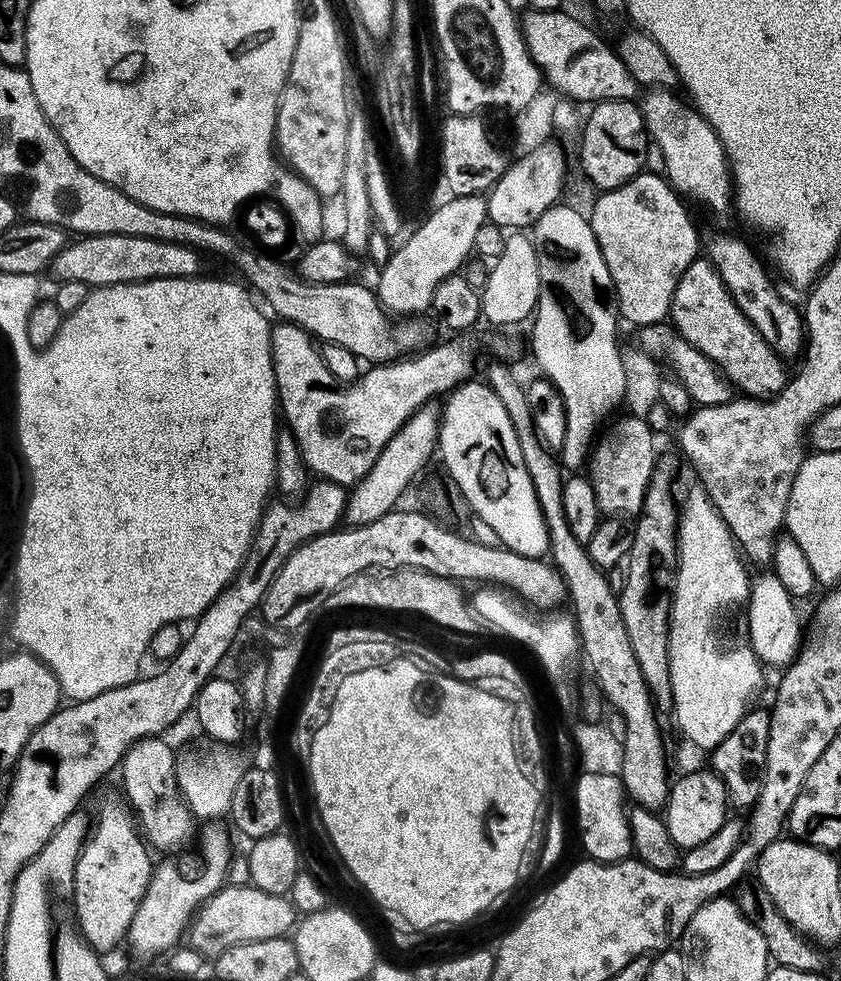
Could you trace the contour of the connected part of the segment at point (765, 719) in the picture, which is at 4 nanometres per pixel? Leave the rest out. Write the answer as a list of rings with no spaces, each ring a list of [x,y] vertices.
[[[767,707],[756,708],[745,712],[744,717],[730,730],[730,734],[723,742],[711,749],[711,771],[724,786],[728,799],[744,810],[751,809],[758,794],[762,794],[762,782],[766,770],[766,750],[768,749],[768,735],[770,734],[770,712]]]

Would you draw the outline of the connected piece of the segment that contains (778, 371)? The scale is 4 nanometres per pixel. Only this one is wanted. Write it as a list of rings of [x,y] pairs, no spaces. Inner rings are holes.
[[[697,258],[694,262],[690,262],[690,266],[686,266],[686,274],[682,274],[682,278],[678,278],[678,286],[674,290],[672,299],[670,323],[683,340],[690,342],[702,354],[706,354],[706,358],[713,360],[716,367],[723,372],[725,380],[732,385],[733,389],[740,391],[741,388],[744,391],[741,393],[745,397],[774,397],[784,389],[784,385],[790,379],[789,369],[784,369],[785,361],[766,343],[762,334],[758,334],[758,330],[754,330],[754,326],[746,318],[746,314],[742,314],[742,310],[738,310],[734,298],[730,298],[730,290],[726,290],[718,270],[714,270],[714,266],[707,258]]]

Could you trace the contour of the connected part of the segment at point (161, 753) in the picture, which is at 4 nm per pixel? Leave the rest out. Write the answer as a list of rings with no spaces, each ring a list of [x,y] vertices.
[[[149,738],[147,740],[140,740],[137,744],[132,744],[128,747],[127,752],[124,753],[122,761],[124,773],[121,774],[120,780],[124,783],[125,794],[128,795],[126,797],[127,803],[134,813],[139,827],[142,829],[142,835],[145,841],[157,853],[160,851],[168,852],[164,854],[176,854],[172,852],[186,847],[190,842],[192,844],[198,832],[198,820],[193,816],[193,812],[188,808],[188,804],[179,790],[178,778],[176,777],[177,761],[177,753],[161,738]]]

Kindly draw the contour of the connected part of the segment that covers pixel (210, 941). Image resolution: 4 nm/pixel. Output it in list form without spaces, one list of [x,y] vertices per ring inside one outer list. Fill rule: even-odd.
[[[228,884],[201,904],[199,911],[192,916],[186,929],[186,944],[205,958],[215,958],[230,950],[230,946],[242,942],[262,942],[266,938],[288,936],[297,923],[297,908],[287,895],[266,894],[266,890],[258,890],[251,884]]]

